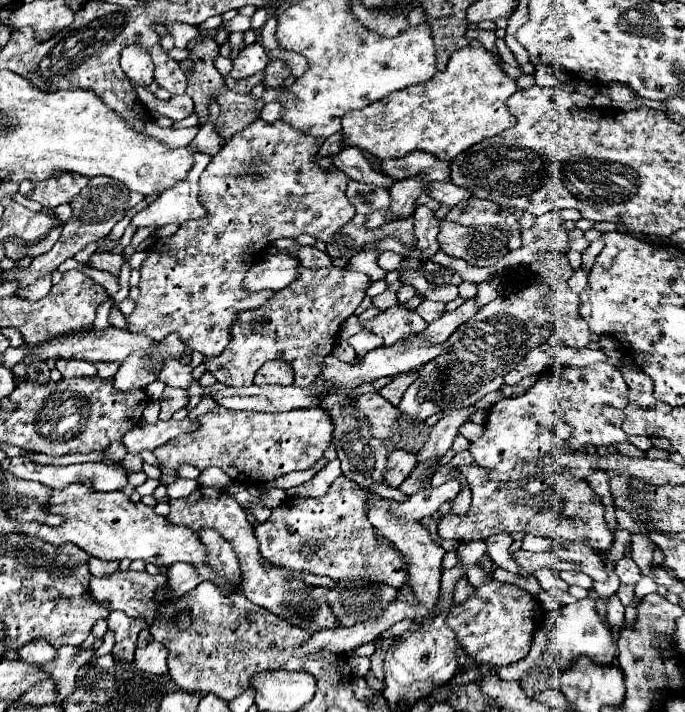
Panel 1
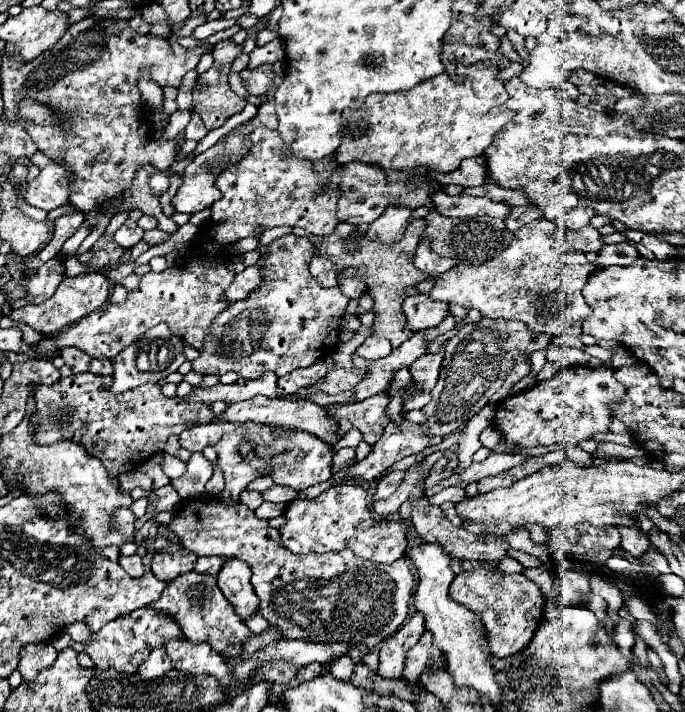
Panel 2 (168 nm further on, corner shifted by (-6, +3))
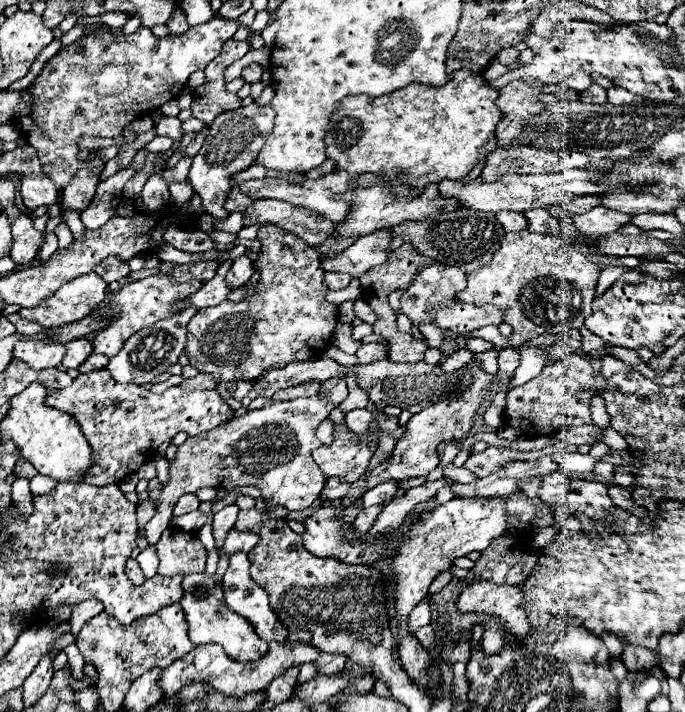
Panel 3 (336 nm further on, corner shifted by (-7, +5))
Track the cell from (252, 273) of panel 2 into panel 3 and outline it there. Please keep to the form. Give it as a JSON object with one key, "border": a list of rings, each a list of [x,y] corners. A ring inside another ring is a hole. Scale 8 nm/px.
{"border":[[[232,260],[224,261],[214,276],[214,279],[206,281],[198,293],[194,293],[192,297],[184,299],[184,303],[180,303],[180,309],[186,309],[190,303],[196,307],[196,309],[204,309],[204,307],[212,307],[212,305],[218,305],[222,301],[226,301],[228,293],[232,291],[226,283],[225,275],[233,264]]]}

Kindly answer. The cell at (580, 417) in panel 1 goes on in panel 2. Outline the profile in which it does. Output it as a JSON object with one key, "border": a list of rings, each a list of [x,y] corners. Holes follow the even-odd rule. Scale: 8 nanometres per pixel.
{"border":[[[565,367],[557,371],[551,379],[539,381],[533,389],[507,397],[495,415],[495,427],[503,433],[509,445],[535,447],[535,445],[555,445],[591,439],[595,433],[609,431],[611,409],[607,403],[621,399],[625,387],[615,381],[611,367]]]}

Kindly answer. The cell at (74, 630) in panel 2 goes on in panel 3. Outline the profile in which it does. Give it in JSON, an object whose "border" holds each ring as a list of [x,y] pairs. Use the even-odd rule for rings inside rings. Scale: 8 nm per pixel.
{"border":[[[88,599],[88,601],[78,603],[78,605],[74,607],[74,611],[72,611],[70,621],[68,621],[68,623],[70,623],[70,631],[72,631],[72,635],[78,635],[78,633],[80,633],[80,629],[82,629],[82,625],[84,625],[88,619],[96,617],[100,611],[102,611],[100,601]]]}

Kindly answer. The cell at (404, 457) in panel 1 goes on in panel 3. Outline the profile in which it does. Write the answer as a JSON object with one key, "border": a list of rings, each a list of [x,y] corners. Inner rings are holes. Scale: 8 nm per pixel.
{"border":[[[396,481],[380,483],[380,485],[376,485],[376,487],[372,487],[372,489],[368,489],[368,491],[364,493],[362,503],[364,503],[364,507],[378,505],[378,503],[388,503],[388,501],[392,501],[392,497],[394,497],[396,491],[398,491]]]}

